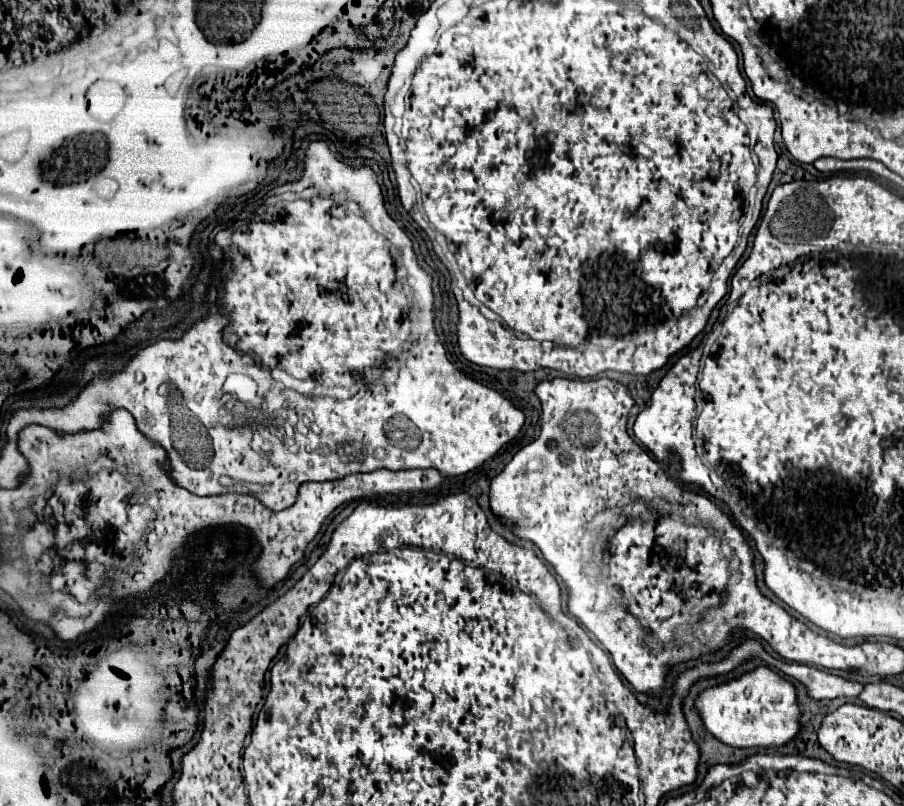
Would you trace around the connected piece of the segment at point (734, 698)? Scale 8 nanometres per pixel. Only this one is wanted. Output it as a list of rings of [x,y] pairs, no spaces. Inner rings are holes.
[[[765,665],[703,689],[695,699],[695,709],[705,729],[731,747],[781,747],[801,731],[801,707],[795,685]]]

